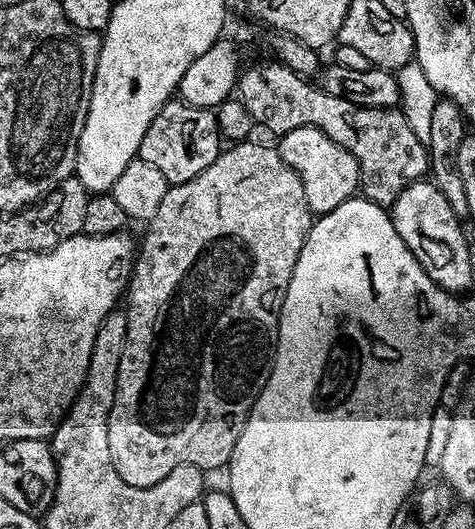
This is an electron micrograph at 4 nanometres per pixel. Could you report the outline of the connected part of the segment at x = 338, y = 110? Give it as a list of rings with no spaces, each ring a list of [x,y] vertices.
[[[270,60],[262,62],[259,66],[250,66],[238,75],[236,87],[237,97],[248,108],[252,120],[266,130],[271,130],[274,136],[281,136],[292,132],[292,128],[301,126],[319,126],[323,132],[340,148],[348,148],[352,156],[356,156],[358,167],[362,173],[360,183],[361,197],[379,208],[388,208],[404,192],[408,184],[419,181],[427,173],[427,145],[416,140],[416,132],[408,128],[408,120],[402,114],[401,109],[385,110],[384,108],[364,108],[352,104],[348,100],[340,100],[340,96],[332,96],[321,90],[313,81],[302,78],[296,72],[292,72],[279,62]]]

